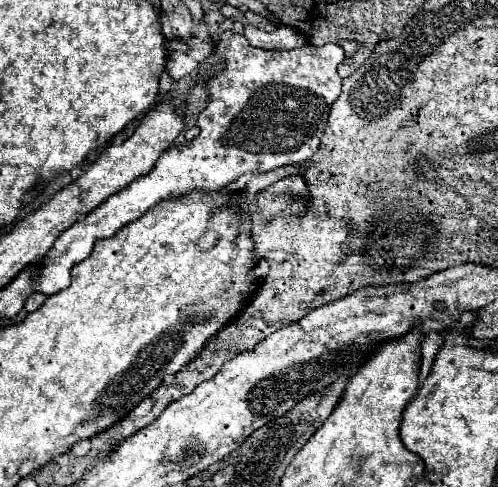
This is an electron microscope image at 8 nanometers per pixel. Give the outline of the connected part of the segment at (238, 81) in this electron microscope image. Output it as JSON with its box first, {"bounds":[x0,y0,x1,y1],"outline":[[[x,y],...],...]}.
{"bounds":[36,29,344,295],"outline":[[[226,29],[226,31],[222,31],[222,35],[220,35],[220,39],[218,39],[218,43],[216,43],[216,53],[224,59],[224,63],[226,63],[226,67],[222,69],[222,71],[218,71],[218,73],[214,73],[206,83],[204,83],[204,89],[206,89],[206,93],[208,93],[208,105],[206,105],[206,109],[198,115],[198,127],[200,127],[200,135],[196,137],[196,139],[192,139],[192,141],[186,141],[186,143],[178,143],[178,145],[172,145],[170,149],[166,149],[162,155],[160,155],[160,159],[156,161],[156,165],[154,165],[154,169],[150,171],[150,173],[146,173],[146,175],[142,175],[142,177],[138,177],[136,181],[132,181],[128,187],[124,187],[124,189],[120,189],[118,193],[114,193],[112,197],[108,197],[102,205],[98,205],[96,209],[92,209],[90,213],[86,213],[80,221],[76,221],[72,227],[68,227],[58,239],[56,239],[56,243],[52,245],[52,249],[46,253],[48,257],[44,259],[44,263],[42,263],[42,267],[40,267],[40,279],[38,279],[38,285],[36,285],[36,289],[40,291],[40,293],[46,293],[46,295],[54,295],[54,293],[58,293],[58,291],[62,291],[62,289],[66,289],[68,285],[70,285],[70,269],[78,263],[78,261],[82,261],[82,259],[86,259],[88,255],[90,255],[90,251],[92,251],[92,247],[94,247],[94,243],[96,243],[96,239],[106,239],[106,237],[112,237],[118,229],[122,229],[124,225],[128,225],[130,221],[136,221],[138,217],[142,217],[148,209],[152,209],[156,203],[162,203],[162,201],[166,201],[166,199],[172,199],[172,197],[180,197],[180,195],[188,195],[188,193],[218,193],[218,191],[224,191],[226,189],[226,185],[228,183],[232,183],[232,181],[236,181],[240,175],[244,175],[244,173],[252,173],[252,175],[260,175],[260,173],[268,173],[268,171],[274,171],[274,169],[278,169],[278,167],[284,167],[284,165],[292,165],[292,163],[302,163],[302,161],[306,161],[306,159],[310,159],[318,149],[320,149],[320,143],[322,143],[322,135],[324,135],[324,129],[326,129],[326,123],[328,123],[328,113],[330,113],[330,109],[332,109],[332,103],[336,101],[336,97],[340,97],[340,93],[342,93],[342,77],[338,75],[338,71],[336,71],[336,67],[344,61],[344,49],[340,47],[340,45],[336,45],[336,43],[326,43],[326,45],[322,45],[322,47],[316,47],[316,45],[306,45],[306,47],[302,47],[302,49],[290,49],[290,51],[266,51],[266,49],[258,49],[258,47],[252,47],[250,43],[248,43],[248,39],[244,37],[244,35],[240,35],[240,33],[234,33],[234,31],[230,31],[230,29]]]}

